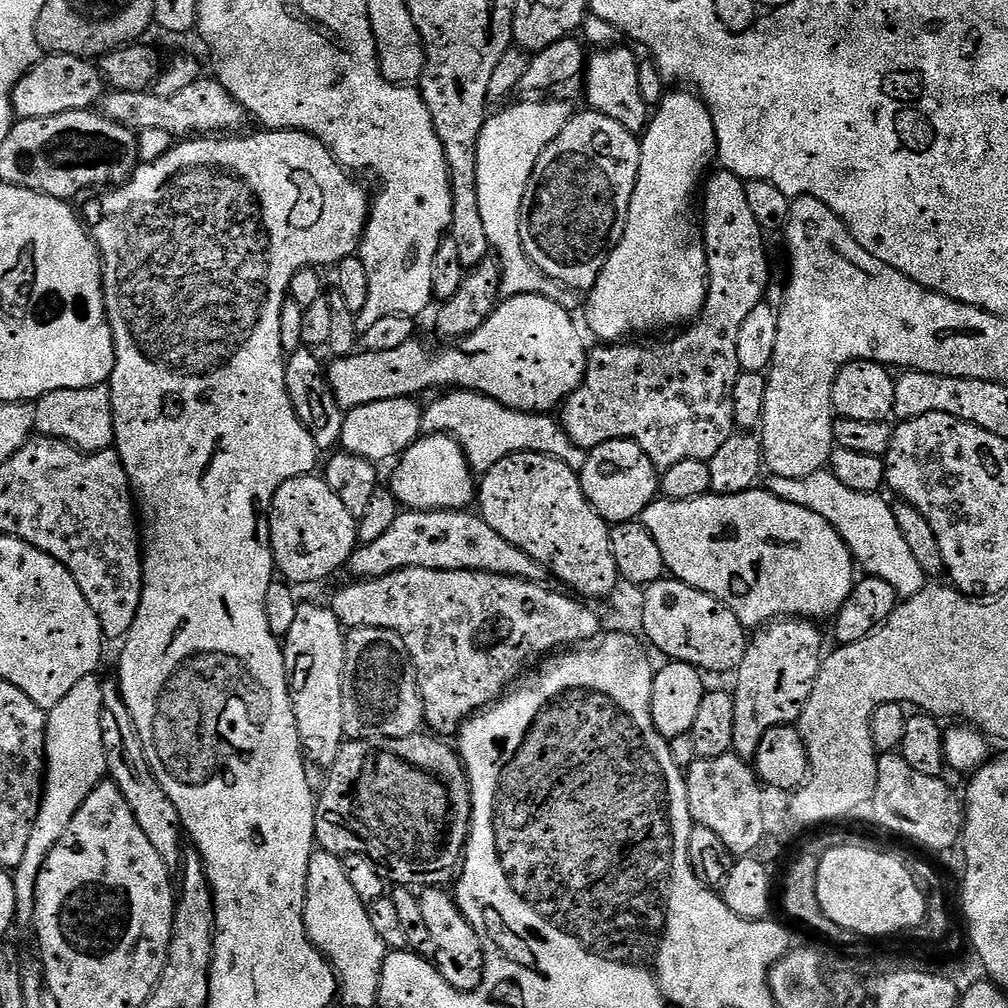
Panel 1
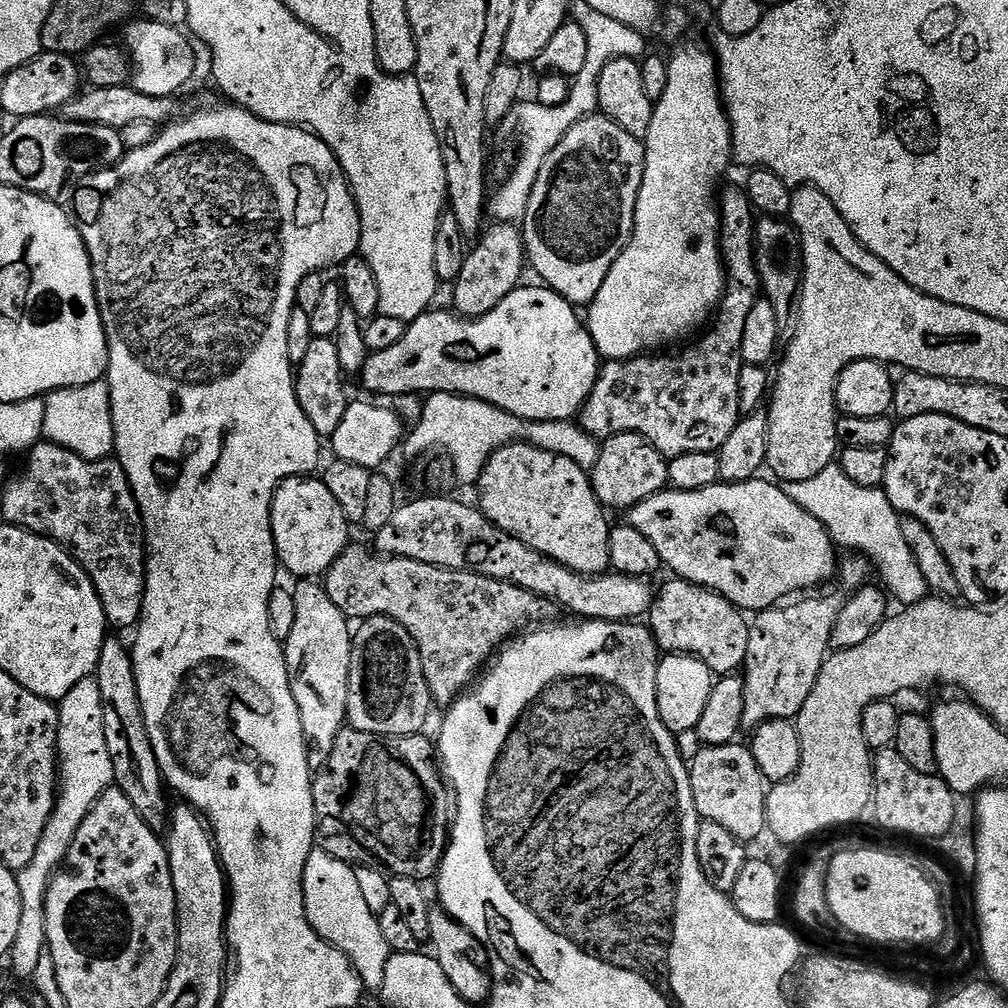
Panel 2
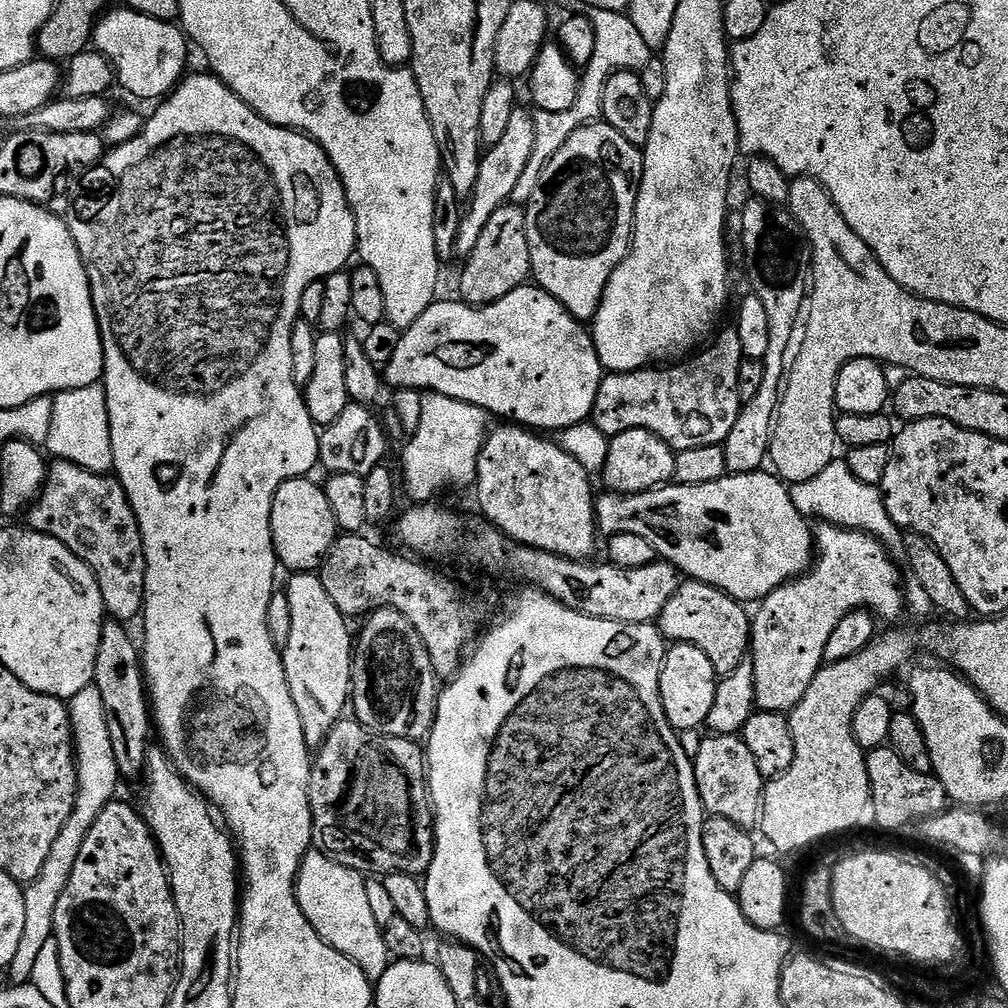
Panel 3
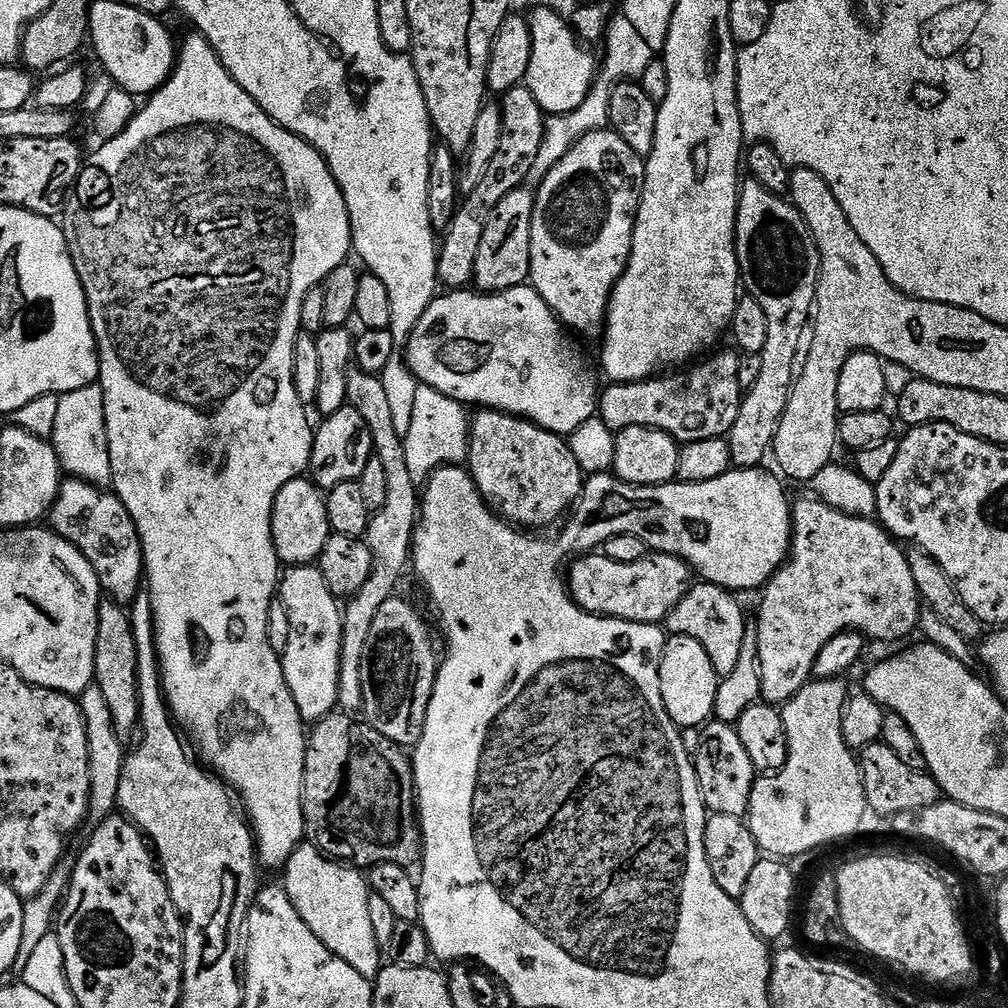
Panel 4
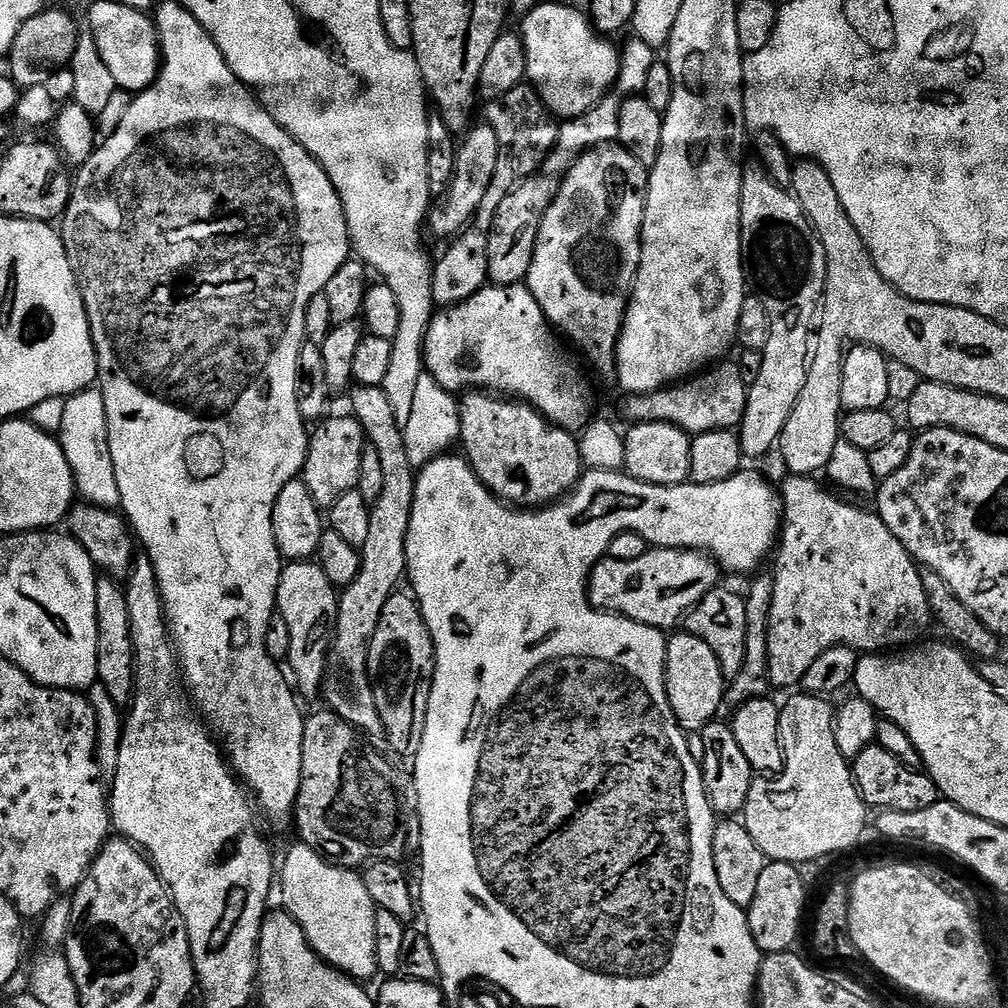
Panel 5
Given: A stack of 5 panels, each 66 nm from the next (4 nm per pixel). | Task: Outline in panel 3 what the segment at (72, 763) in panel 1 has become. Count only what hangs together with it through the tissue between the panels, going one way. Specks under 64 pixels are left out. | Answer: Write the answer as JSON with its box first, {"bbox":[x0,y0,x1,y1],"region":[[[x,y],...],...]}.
{"bbox":[6,683,122,985],"region":[[[95,683],[88,684],[86,690],[78,690],[78,694],[74,694],[74,698],[67,701],[67,705],[72,723],[72,744],[76,748],[78,794],[74,810],[70,818],[66,818],[66,826],[62,826],[58,838],[54,838],[54,846],[50,846],[50,858],[46,858],[38,878],[34,878],[31,884],[24,888],[26,927],[22,929],[22,942],[18,942],[18,954],[14,954],[14,962],[10,962],[6,970],[6,976],[9,976],[8,980],[13,985],[31,981],[34,962],[37,961],[42,946],[53,938],[58,900],[70,882],[75,860],[82,850],[82,842],[86,842],[86,834],[90,834],[102,810],[111,804],[117,795],[116,787],[122,784],[118,763],[114,760],[113,743],[110,742],[105,703],[102,702],[102,694],[98,694]]]}

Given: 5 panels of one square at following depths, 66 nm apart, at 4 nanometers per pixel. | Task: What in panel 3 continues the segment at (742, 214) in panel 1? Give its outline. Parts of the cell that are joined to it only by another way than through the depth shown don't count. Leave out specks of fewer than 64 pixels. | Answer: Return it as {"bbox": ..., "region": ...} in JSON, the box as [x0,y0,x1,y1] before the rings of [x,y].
{"bbox":[591,330,746,453],"region":[[[728,330],[718,336],[699,354],[683,362],[676,362],[671,366],[640,368],[637,372],[614,372],[605,375],[598,390],[598,398],[592,407],[591,423],[596,424],[598,430],[602,430],[610,438],[626,430],[650,430],[650,434],[662,438],[662,442],[669,444],[675,453],[698,450],[698,446],[723,445],[730,430],[734,430],[734,422],[738,422],[740,417],[740,366],[746,357],[735,330]]]}

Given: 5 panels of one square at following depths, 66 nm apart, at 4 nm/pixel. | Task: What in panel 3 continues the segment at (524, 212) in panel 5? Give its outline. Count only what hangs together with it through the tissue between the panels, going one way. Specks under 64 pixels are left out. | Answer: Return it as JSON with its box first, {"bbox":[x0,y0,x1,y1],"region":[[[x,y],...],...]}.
{"bbox":[459,202,532,306],"region":[[[509,202],[504,207],[494,210],[494,218],[486,222],[486,230],[478,238],[478,246],[463,261],[464,273],[460,276],[459,299],[473,306],[493,304],[515,288],[525,287],[532,271],[530,242],[526,238],[524,208]]]}

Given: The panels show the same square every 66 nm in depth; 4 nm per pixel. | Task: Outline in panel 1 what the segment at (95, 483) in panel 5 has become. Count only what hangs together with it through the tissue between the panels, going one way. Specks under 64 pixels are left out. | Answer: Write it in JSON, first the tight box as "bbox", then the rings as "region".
{"bbox":[35,387,116,452],"region":[[[107,387],[62,388],[48,392],[35,401],[37,418],[35,431],[42,436],[67,440],[81,452],[102,452],[113,447],[116,439],[112,417],[112,393]]]}

